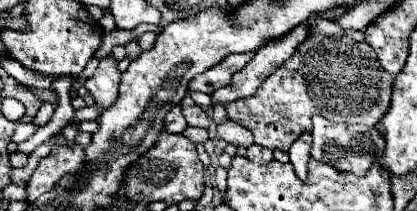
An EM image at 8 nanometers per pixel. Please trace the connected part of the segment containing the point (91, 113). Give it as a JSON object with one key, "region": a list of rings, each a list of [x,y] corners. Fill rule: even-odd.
{"region":[[[92,104],[92,106],[86,106],[86,108],[82,108],[82,110],[76,110],[76,120],[74,120],[74,124],[82,122],[82,120],[96,120],[98,114],[100,114],[100,106],[98,106],[98,104]]]}

